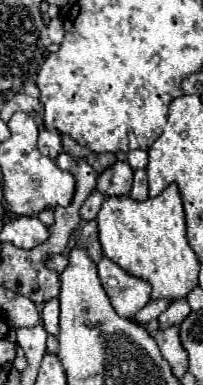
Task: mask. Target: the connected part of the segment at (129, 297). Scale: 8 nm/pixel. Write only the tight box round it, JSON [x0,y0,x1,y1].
[97,256,151,318]

